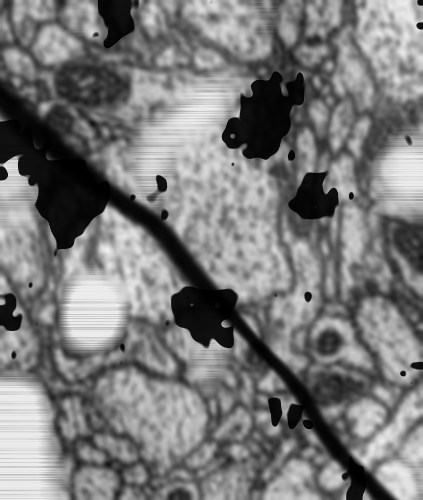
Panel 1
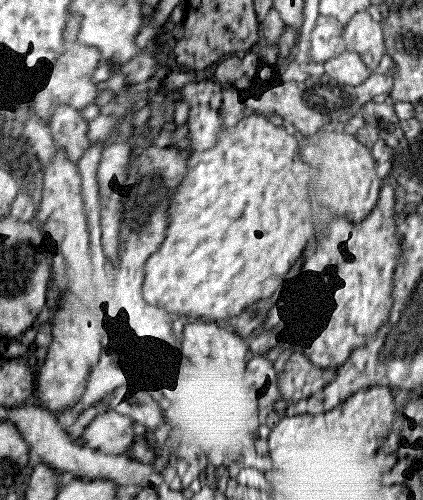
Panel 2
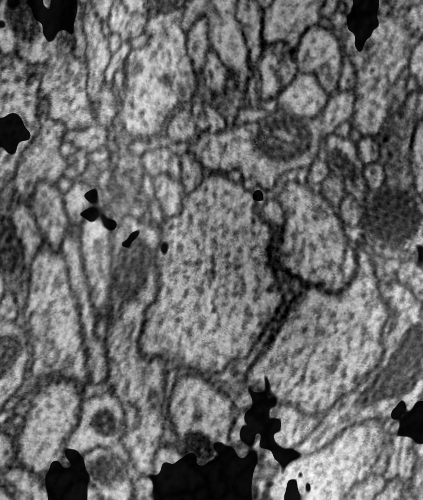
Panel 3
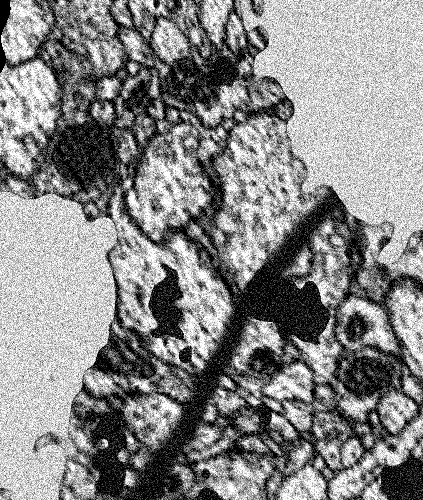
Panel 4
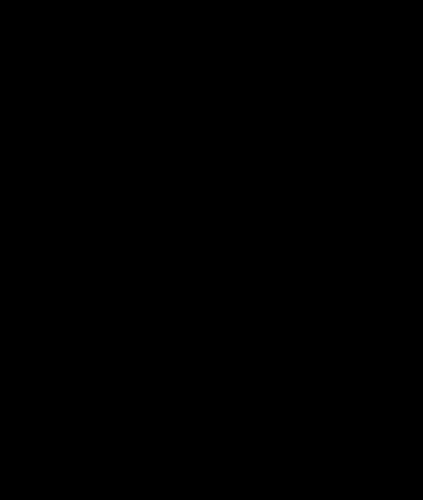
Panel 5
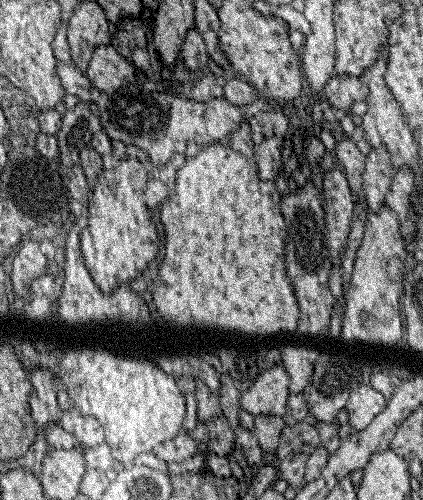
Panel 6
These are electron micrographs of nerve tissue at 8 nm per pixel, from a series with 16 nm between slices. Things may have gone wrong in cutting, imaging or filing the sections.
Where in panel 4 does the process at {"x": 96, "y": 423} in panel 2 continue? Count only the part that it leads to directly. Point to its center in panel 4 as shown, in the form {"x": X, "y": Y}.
{"x": 396, "y": 410}

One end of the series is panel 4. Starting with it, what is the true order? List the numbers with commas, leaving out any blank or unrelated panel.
4, 6, 1, 3, 2

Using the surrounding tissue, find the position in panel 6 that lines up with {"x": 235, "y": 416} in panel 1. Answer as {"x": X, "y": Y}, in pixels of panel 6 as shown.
{"x": 215, "y": 425}

